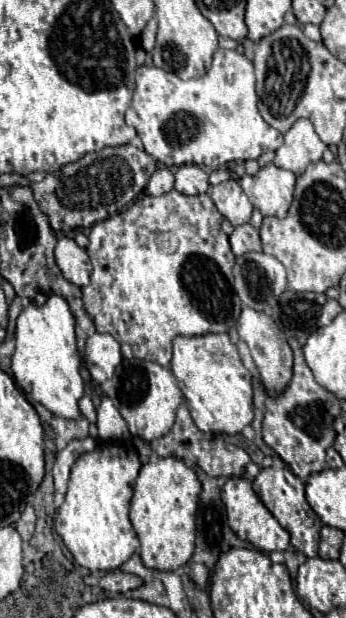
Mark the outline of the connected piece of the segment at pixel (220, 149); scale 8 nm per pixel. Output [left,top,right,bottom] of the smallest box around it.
[126,48,282,170]

